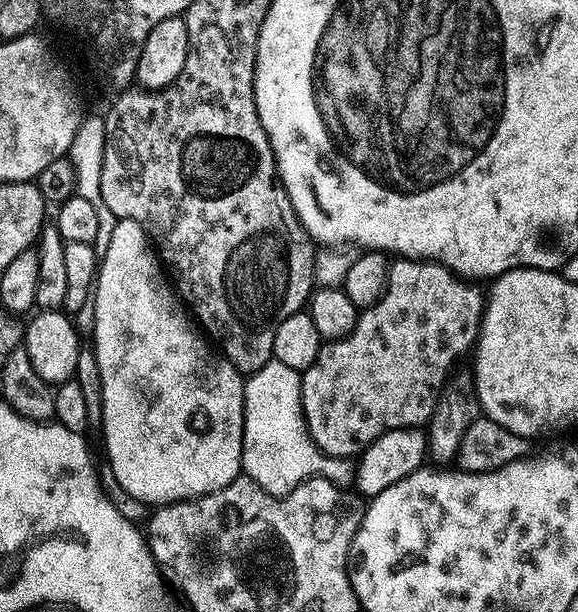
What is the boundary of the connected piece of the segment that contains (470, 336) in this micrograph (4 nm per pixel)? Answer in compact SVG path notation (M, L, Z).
M395 259L390 262L387 286L379 301L360 312L348 337L320 344L317 359L313 359L310 367L302 370L303 419L321 452L328 457L351 459L362 454L381 435L395 429L423 427L430 422L444 396L443 384L455 360L467 352L468 356L476 348L479 339L485 293L475 285L478 284L433 261Z

